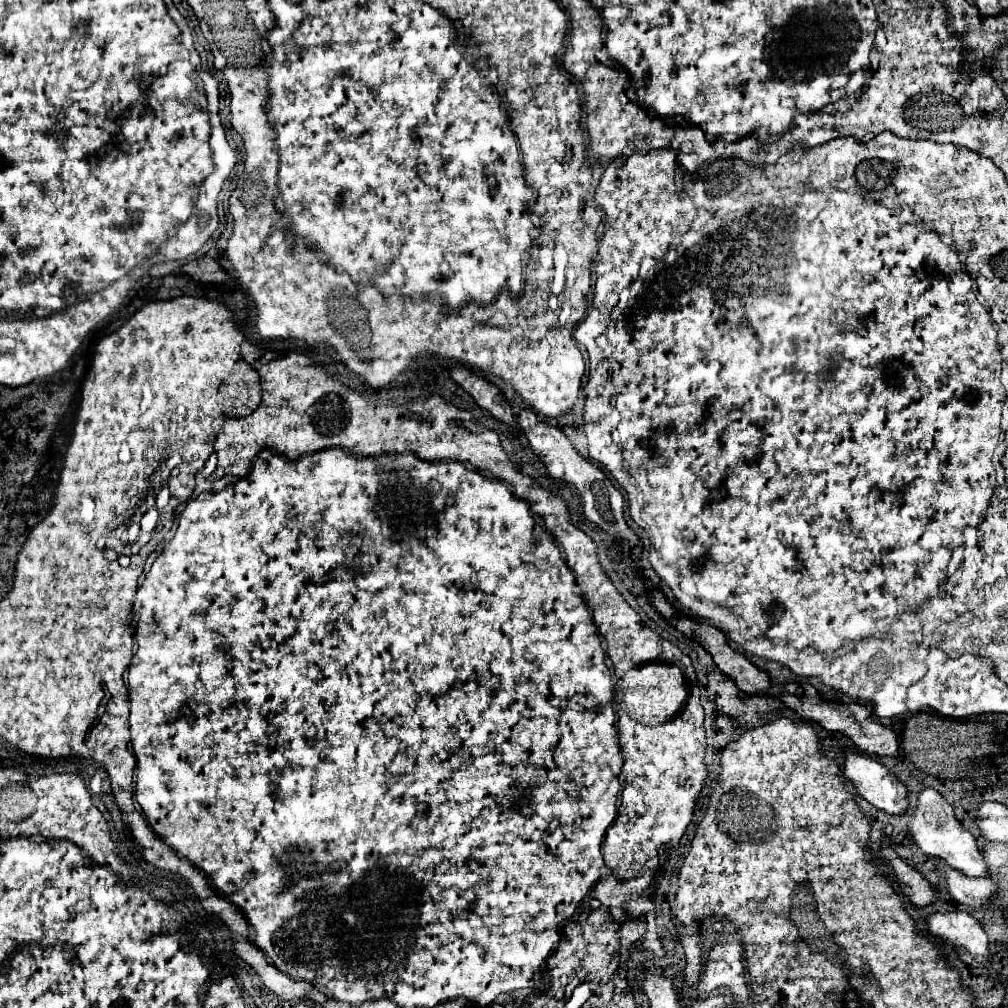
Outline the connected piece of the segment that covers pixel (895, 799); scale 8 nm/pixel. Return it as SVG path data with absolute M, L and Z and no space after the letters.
M846 749L844 775L854 783L858 795L874 807L894 817L906 813L908 789L882 763Z

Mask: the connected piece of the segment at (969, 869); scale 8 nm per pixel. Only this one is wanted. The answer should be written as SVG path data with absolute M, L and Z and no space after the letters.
M924 789L918 795L918 809L910 821L910 833L924 853L944 859L952 869L964 873L966 877L988 877L988 865L978 849L976 837L962 827L952 805L936 789Z

